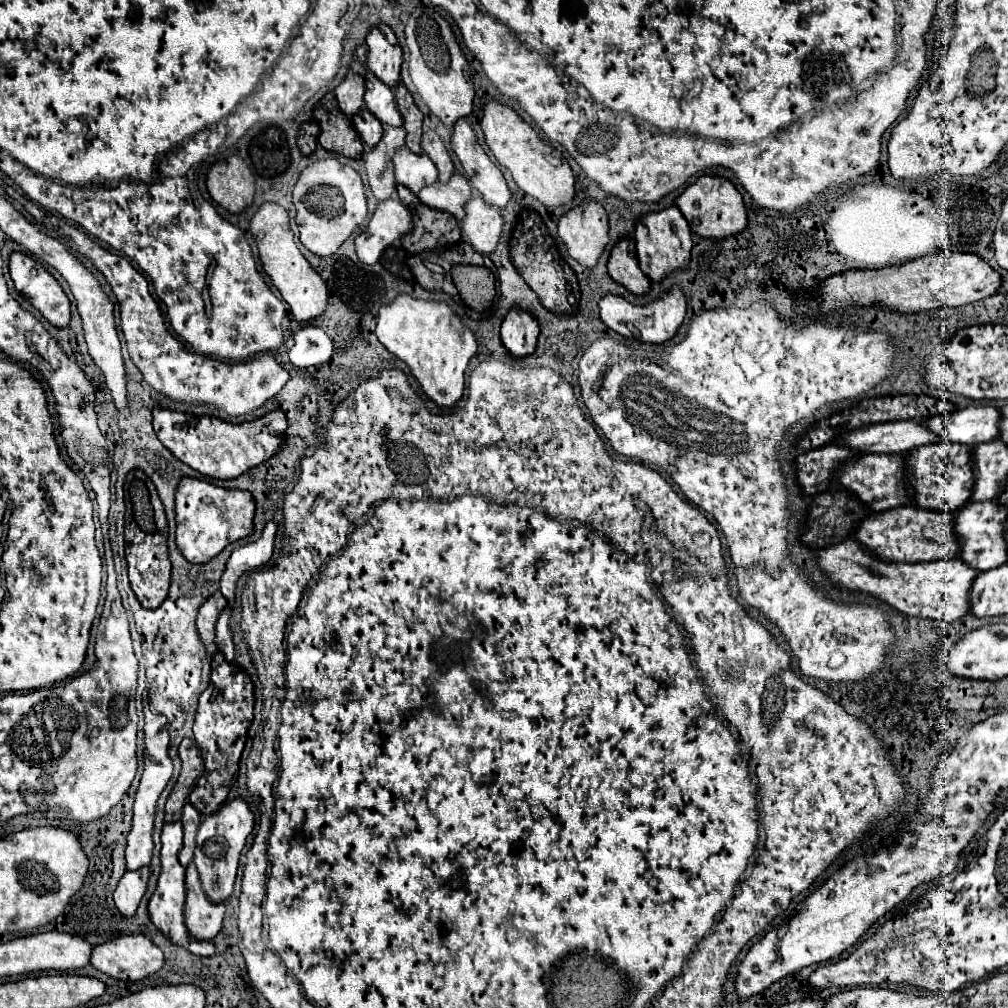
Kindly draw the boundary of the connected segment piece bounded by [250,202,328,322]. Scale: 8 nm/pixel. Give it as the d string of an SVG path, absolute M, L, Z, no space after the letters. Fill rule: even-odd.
M262 204L254 218L250 220L250 232L258 246L258 256L264 266L264 272L272 278L274 286L280 290L282 298L290 304L290 310L298 322L312 320L320 316L328 306L328 292L324 280L316 274L316 270L308 264L308 260L300 254L294 234L288 224L288 212L278 204Z

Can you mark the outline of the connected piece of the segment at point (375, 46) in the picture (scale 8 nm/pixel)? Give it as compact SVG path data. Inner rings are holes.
M382 24L370 30L366 44L368 44L368 68L390 88L400 84L402 48L390 26Z

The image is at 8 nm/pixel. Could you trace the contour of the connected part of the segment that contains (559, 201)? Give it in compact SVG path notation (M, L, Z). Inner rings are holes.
M488 102L484 106L484 118L480 124L486 134L488 148L492 150L496 160L510 170L514 182L522 192L540 200L544 206L548 206L548 210L572 202L576 188L574 188L574 176L568 162L558 150L544 144L540 136L512 108L498 102Z

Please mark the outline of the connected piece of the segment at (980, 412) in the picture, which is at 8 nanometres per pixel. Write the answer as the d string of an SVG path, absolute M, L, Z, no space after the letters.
M968 406L952 414L922 420L922 424L940 438L966 446L978 446L996 440L998 422L1000 412L992 406Z

